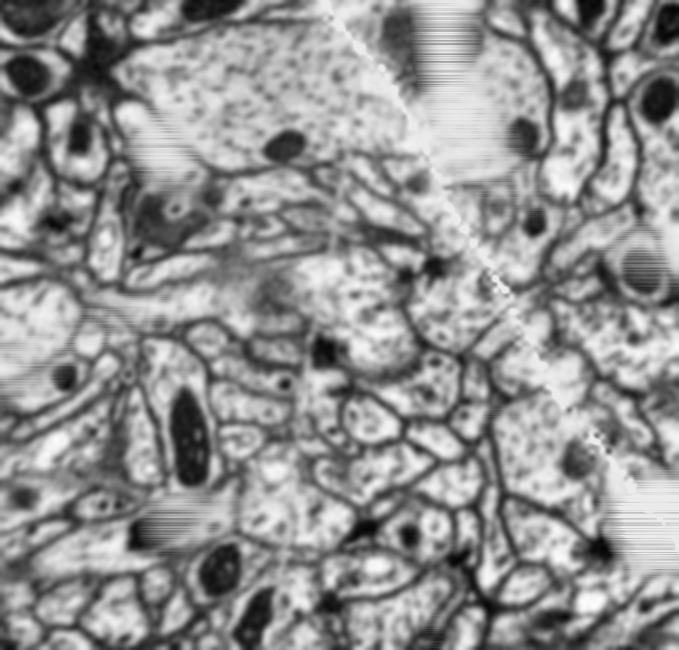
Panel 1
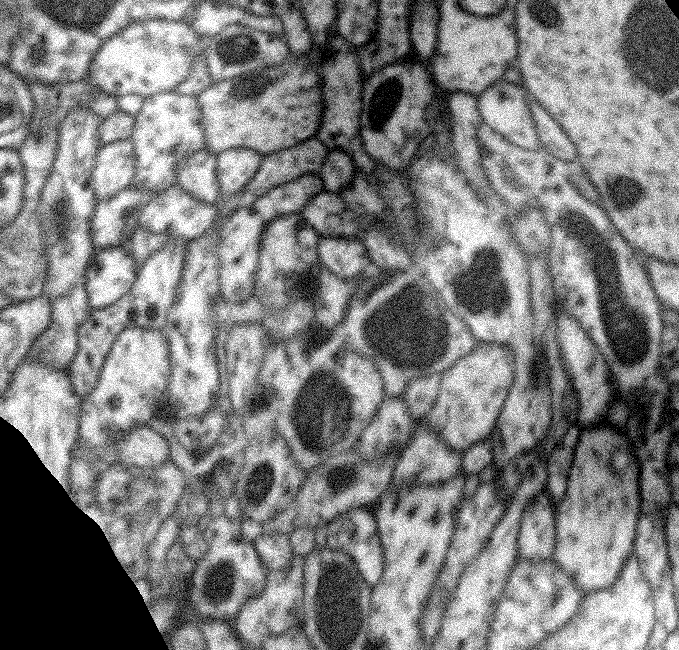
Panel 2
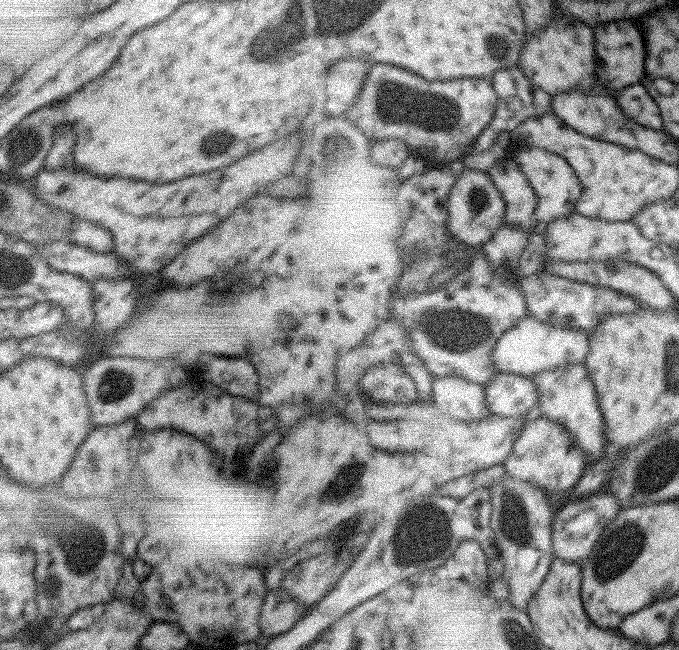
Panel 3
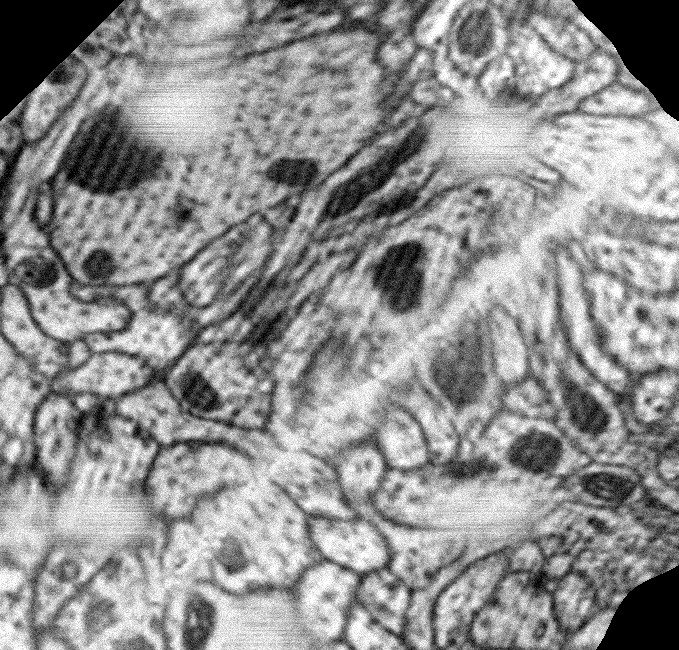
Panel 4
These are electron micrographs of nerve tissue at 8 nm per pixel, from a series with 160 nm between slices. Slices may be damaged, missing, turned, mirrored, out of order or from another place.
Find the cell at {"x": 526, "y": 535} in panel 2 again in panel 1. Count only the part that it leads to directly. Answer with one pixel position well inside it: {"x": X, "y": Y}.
{"x": 89, "y": 340}

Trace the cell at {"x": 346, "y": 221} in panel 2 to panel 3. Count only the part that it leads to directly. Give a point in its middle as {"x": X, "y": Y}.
{"x": 565, "y": 395}

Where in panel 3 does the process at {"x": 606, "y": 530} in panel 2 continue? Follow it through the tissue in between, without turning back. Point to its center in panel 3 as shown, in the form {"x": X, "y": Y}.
{"x": 39, "y": 410}

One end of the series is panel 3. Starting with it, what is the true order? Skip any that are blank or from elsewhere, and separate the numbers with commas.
3, 1, 4, 2

